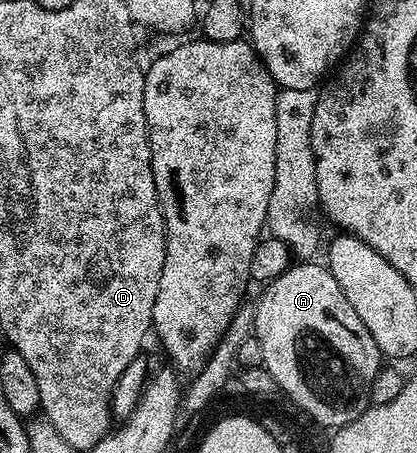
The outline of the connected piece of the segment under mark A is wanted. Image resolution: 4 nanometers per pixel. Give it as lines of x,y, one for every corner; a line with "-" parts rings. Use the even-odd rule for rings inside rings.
295,264
277,279
266,282
264,289
267,290
253,305
253,336
257,343
261,343
262,366
272,376
276,386
284,389
288,399
297,408
304,409
317,424
328,425
328,430
334,431
353,423
353,419
361,416
371,405
371,388
381,368
381,354
373,335
369,335
369,327
361,323
361,315
353,311
349,299
345,299
345,291
341,291
326,264

